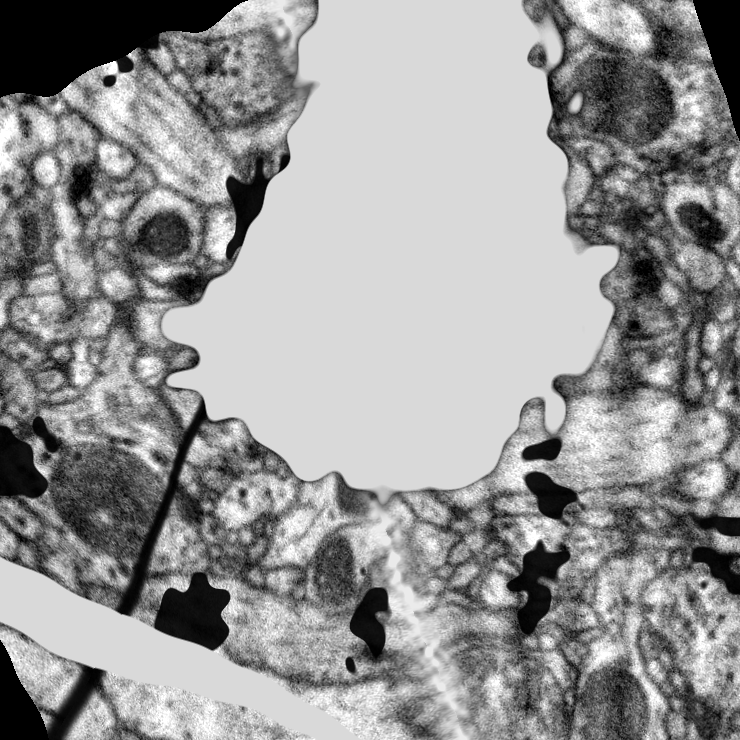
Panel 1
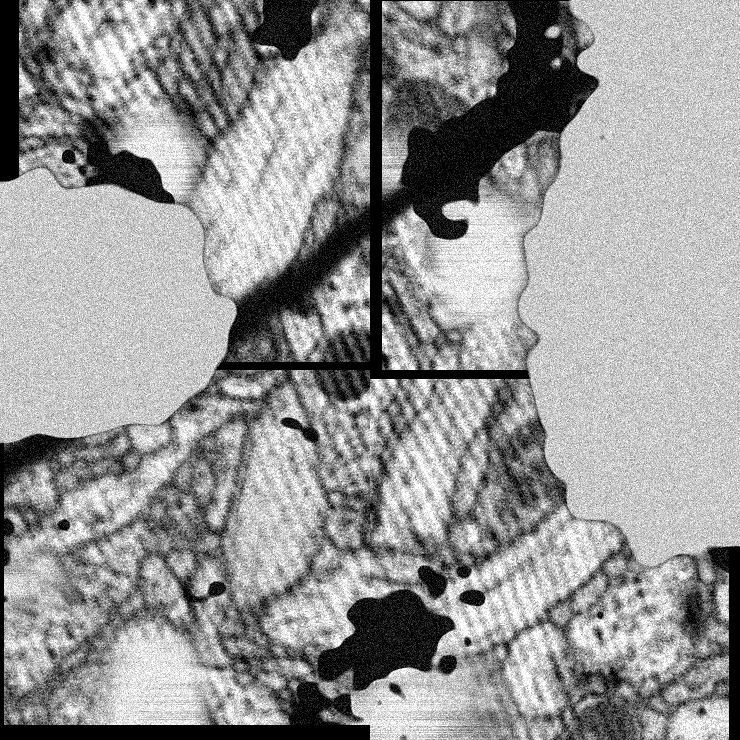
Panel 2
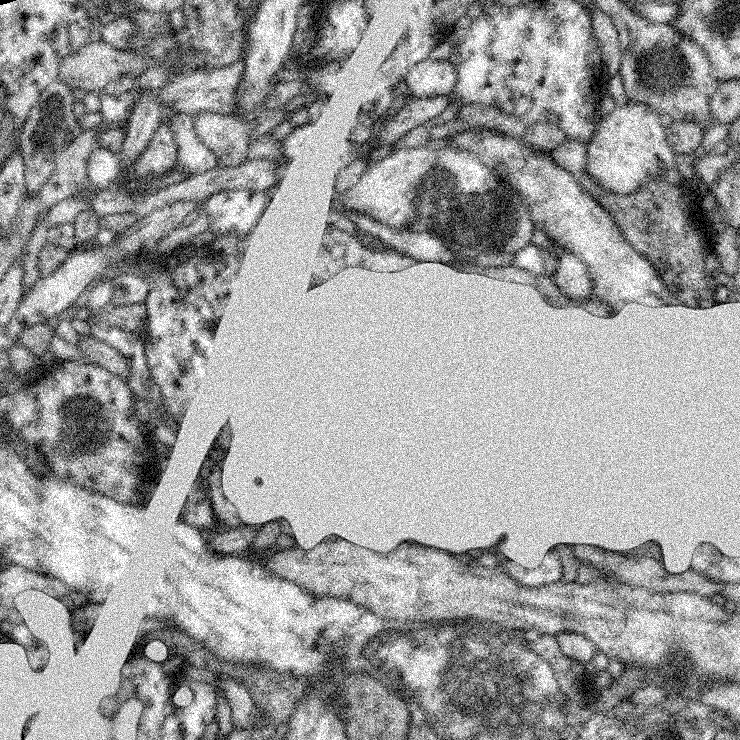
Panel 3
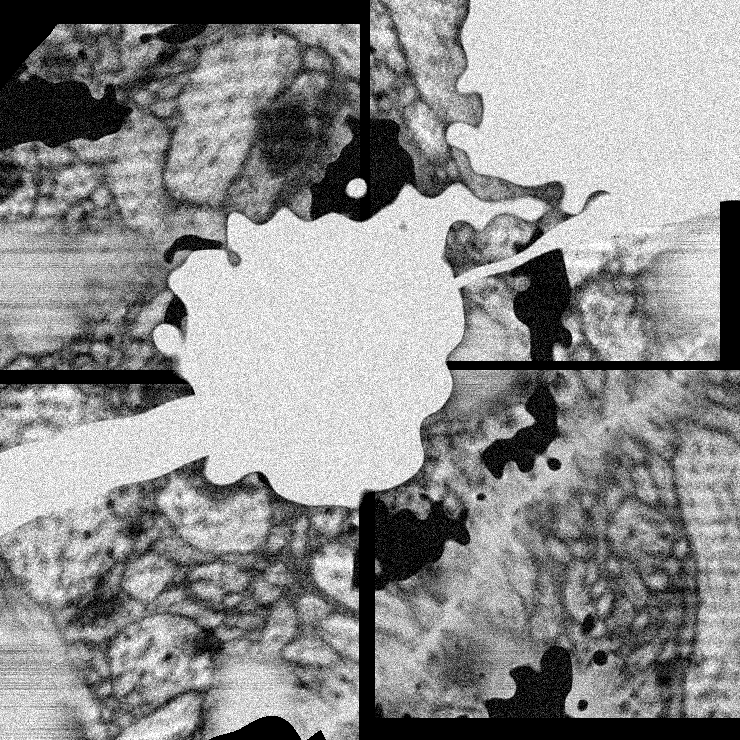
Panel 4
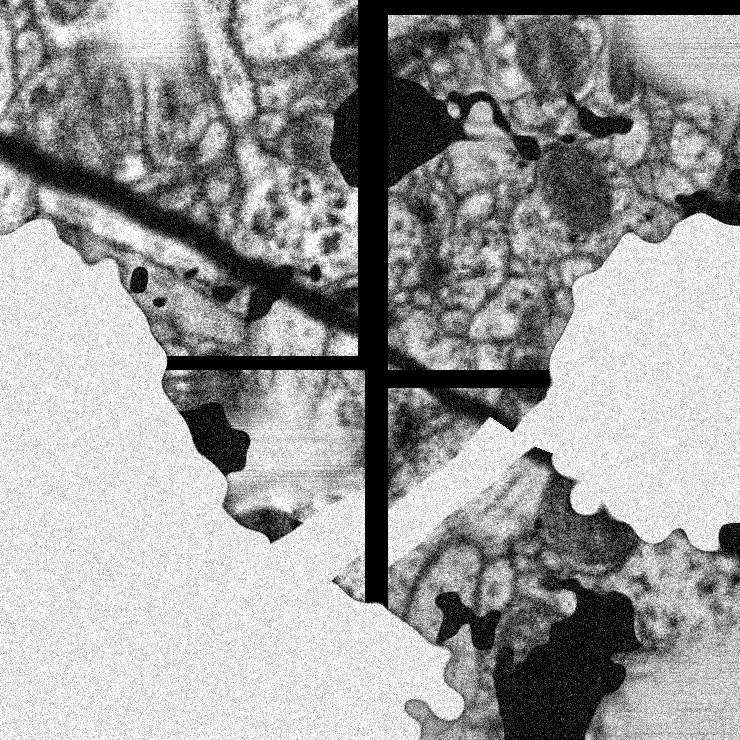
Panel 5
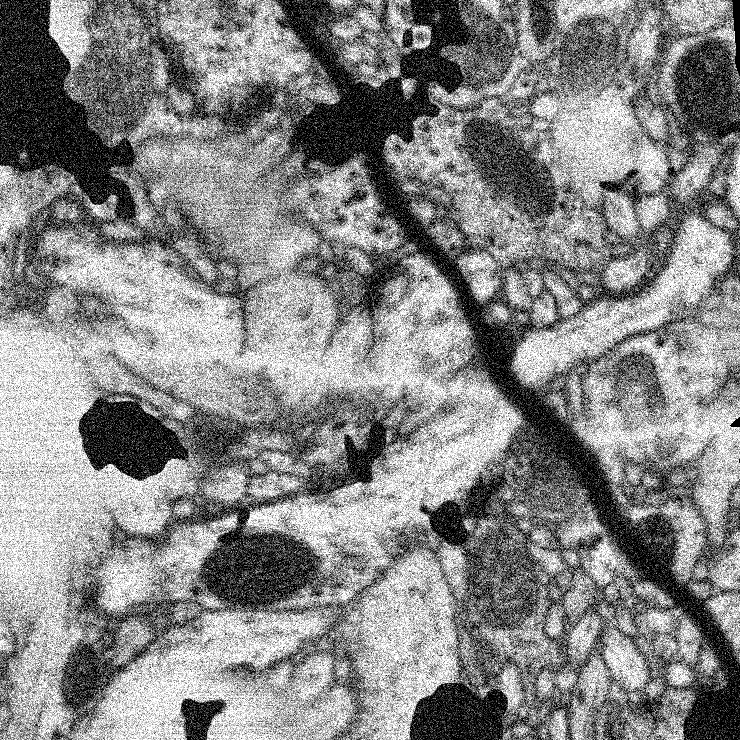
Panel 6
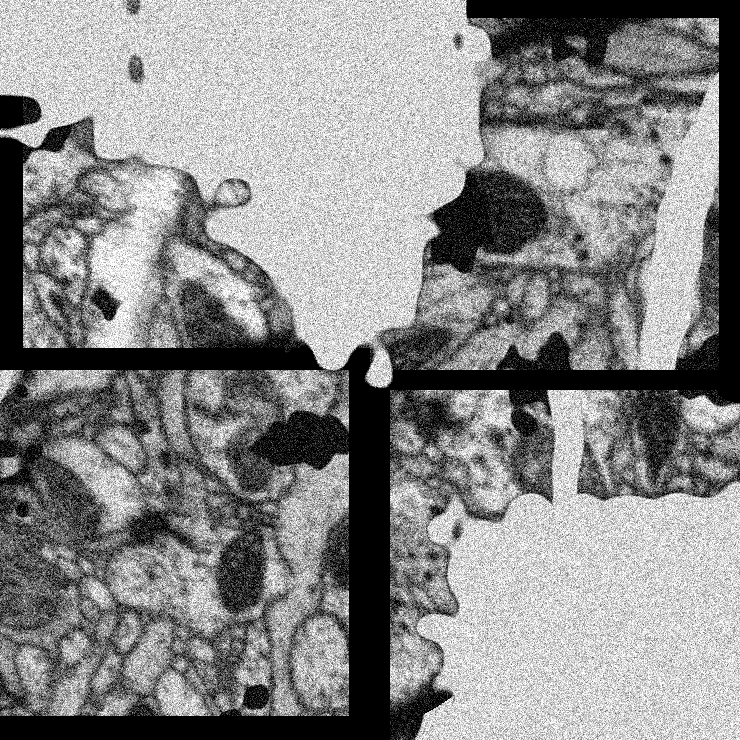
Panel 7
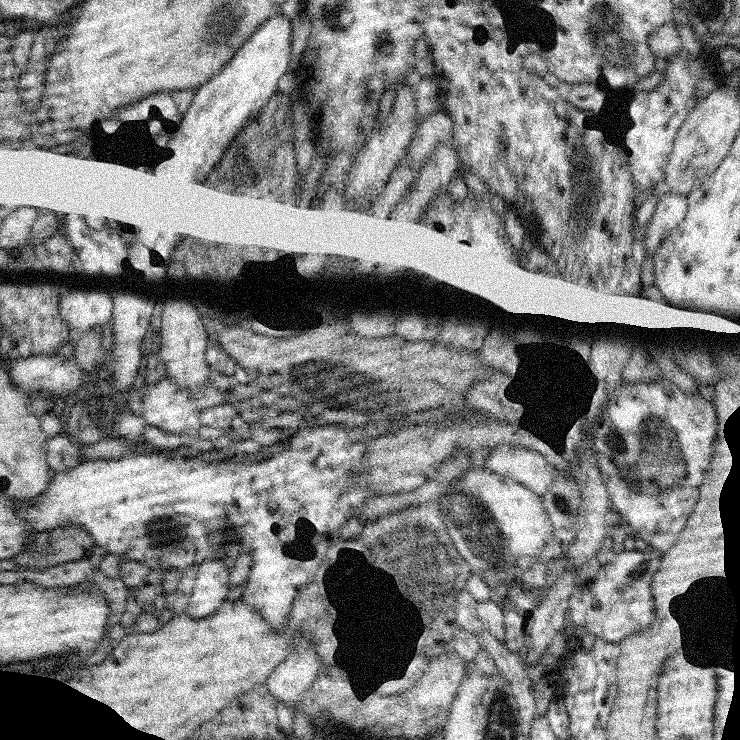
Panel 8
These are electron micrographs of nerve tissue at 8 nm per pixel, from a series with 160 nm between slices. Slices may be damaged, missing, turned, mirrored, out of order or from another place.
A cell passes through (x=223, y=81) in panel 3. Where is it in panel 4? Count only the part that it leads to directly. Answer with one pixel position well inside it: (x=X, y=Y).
(x=153, y=661)

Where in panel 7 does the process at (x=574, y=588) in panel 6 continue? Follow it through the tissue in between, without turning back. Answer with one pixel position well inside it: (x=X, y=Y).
(x=67, y=705)

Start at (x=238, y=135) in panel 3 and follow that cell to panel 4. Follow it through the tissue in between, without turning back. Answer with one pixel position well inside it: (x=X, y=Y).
(x=310, y=606)

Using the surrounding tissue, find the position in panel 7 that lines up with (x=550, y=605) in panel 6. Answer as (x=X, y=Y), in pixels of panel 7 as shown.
(x=76, y=618)

